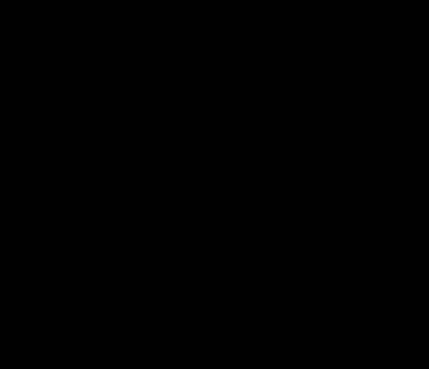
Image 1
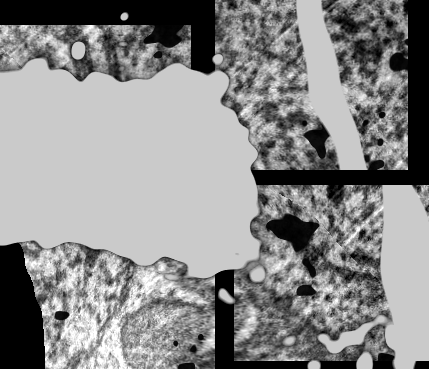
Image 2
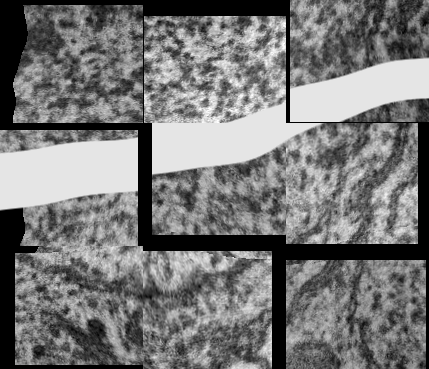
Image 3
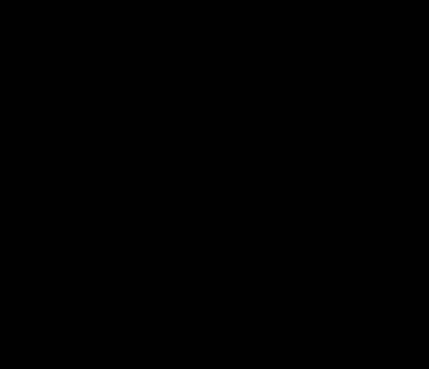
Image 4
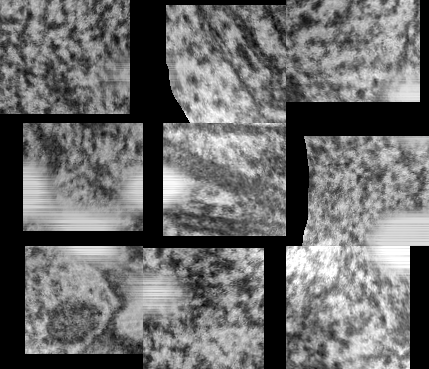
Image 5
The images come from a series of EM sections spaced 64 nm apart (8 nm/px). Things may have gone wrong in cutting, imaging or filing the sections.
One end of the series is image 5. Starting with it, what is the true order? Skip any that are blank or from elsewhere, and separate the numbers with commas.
5, 3, 2

